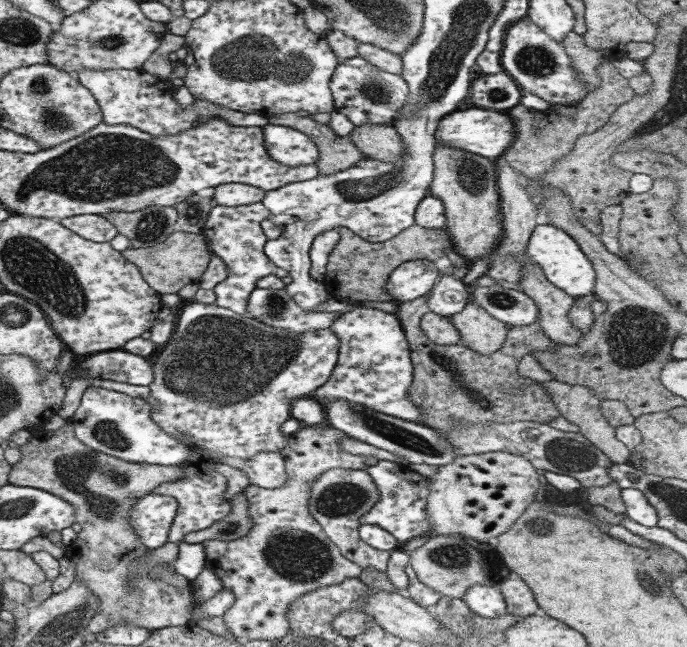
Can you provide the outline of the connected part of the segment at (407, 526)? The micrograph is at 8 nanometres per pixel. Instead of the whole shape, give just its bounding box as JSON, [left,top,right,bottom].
[360,460,431,545]

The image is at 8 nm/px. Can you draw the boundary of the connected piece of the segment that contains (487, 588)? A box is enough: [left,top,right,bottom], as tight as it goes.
[463,583,507,618]

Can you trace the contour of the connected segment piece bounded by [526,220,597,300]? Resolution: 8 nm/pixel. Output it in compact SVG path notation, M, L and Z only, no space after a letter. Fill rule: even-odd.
M541 220L530 236L526 253L528 253L530 262L538 264L538 268L544 272L546 279L574 300L578 297L590 295L596 290L595 282L597 278L595 277L594 266L571 236L557 226Z

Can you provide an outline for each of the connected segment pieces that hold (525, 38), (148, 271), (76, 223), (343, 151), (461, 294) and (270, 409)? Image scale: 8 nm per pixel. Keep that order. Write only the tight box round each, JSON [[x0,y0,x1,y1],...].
[[500,16,589,105],[122,231,210,296],[58,214,118,243],[269,112,365,175],[428,275,470,317],[149,300,339,544]]

